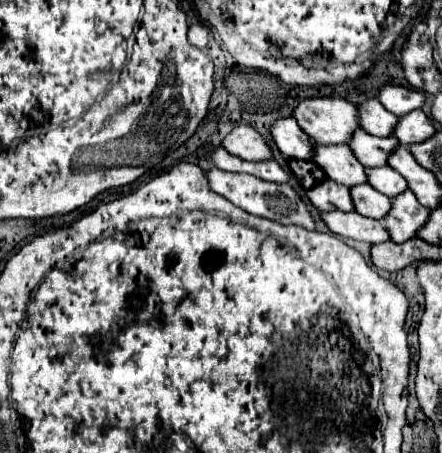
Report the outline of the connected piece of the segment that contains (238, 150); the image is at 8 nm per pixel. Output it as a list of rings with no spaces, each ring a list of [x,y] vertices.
[[[237,126],[237,128],[233,128],[223,138],[221,146],[229,154],[239,156],[241,160],[269,160],[271,158],[269,146],[261,138],[261,134],[257,134],[257,130],[253,130],[251,126]]]

